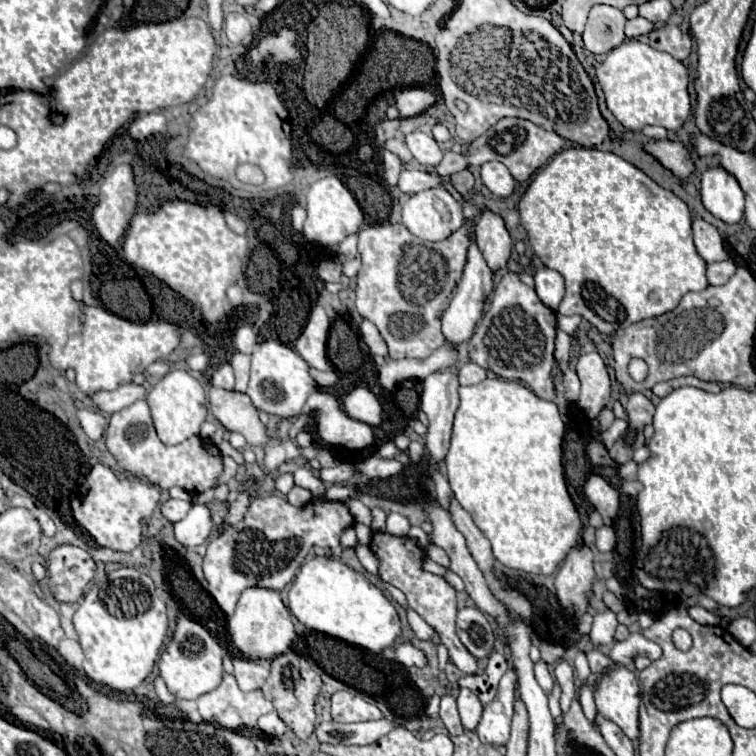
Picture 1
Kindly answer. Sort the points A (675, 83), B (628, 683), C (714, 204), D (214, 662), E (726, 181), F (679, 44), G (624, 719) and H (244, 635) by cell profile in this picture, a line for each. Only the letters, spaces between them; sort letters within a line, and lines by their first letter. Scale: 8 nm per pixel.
A
B G
C E
D
F
H

